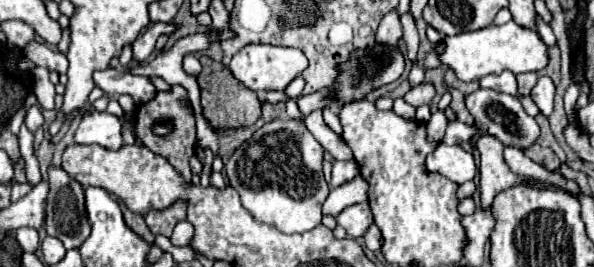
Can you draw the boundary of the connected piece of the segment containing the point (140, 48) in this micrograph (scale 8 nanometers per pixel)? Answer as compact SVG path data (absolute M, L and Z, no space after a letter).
M156 23L156 25L150 25L150 27L132 43L132 55L134 55L134 59L136 59L138 63L146 61L146 59L150 57L152 49L154 49L154 45L156 45L158 35L162 35L162 33L168 33L168 35L170 35L174 29L176 29L176 23Z

